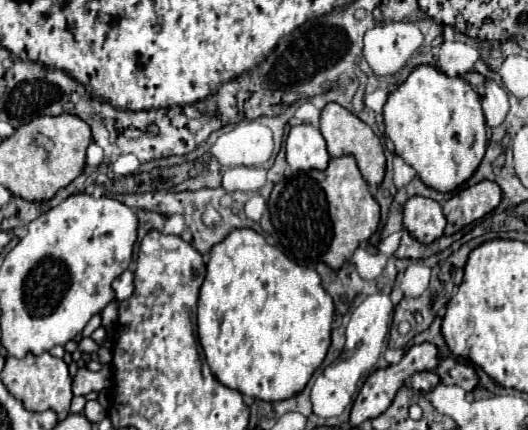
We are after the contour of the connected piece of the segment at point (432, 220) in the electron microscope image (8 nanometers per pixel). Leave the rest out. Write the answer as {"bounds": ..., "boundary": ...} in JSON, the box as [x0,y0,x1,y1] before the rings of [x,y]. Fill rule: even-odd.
{"bounds":[403,197,445,243],"boundary":[[[411,197],[405,203],[403,227],[419,243],[433,243],[443,235],[445,229],[445,215],[441,211],[441,205],[427,197]]]}

